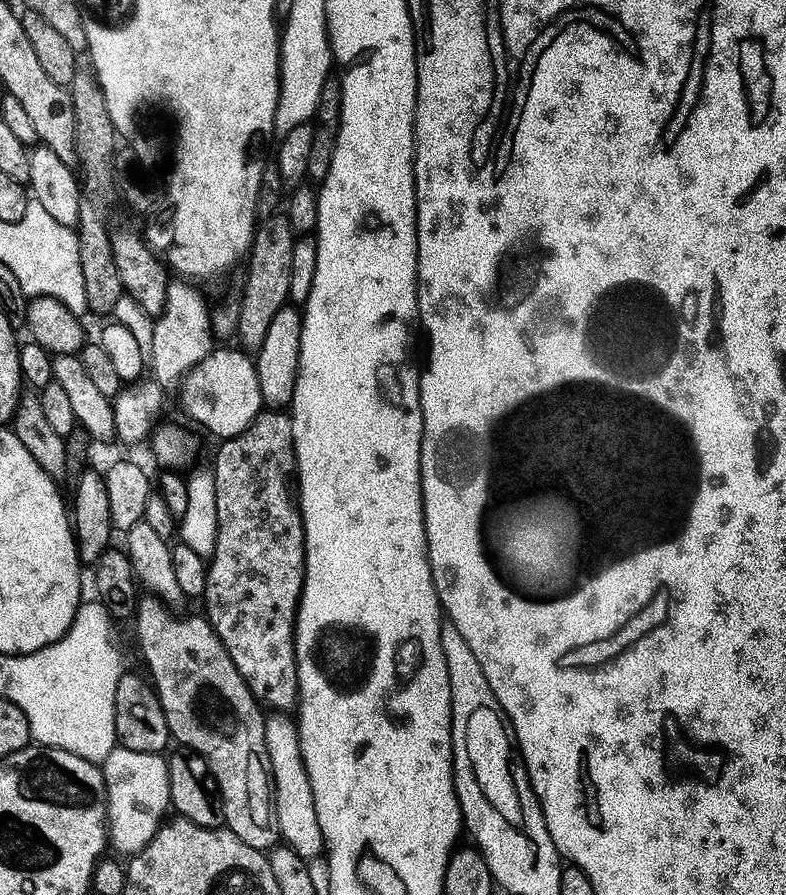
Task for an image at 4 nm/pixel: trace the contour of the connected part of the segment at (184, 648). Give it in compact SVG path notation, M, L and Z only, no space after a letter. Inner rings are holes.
M144 594L139 597L134 613L140 652L148 667L150 683L162 702L171 739L180 743L177 745L187 746L191 751L197 752L210 766L222 794L224 824L228 829L238 834L238 838L242 838L246 846L271 850L277 847L281 835L272 789L272 771L268 769L266 754L265 709L246 686L242 674L238 674L230 654L226 654L218 634L207 619L203 615L175 616L172 612L175 611L163 600Z

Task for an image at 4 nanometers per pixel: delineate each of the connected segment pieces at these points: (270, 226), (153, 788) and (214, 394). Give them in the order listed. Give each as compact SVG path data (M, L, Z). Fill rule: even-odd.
M287 215L268 216L259 221L252 234L252 247L246 253L248 273L244 276L244 293L238 299L238 322L236 336L239 347L244 350L255 350L262 346L266 330L278 310L289 303L291 258L297 234L293 231Z
M117 746L103 760L102 771L108 795L108 838L111 847L127 854L141 852L170 812L168 761L158 752L142 754Z
M215 347L179 381L180 404L196 422L220 440L236 437L263 409L255 361L241 349Z

